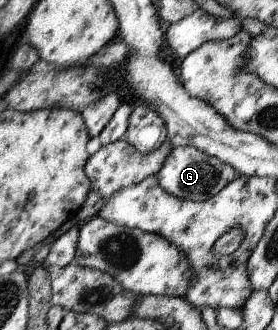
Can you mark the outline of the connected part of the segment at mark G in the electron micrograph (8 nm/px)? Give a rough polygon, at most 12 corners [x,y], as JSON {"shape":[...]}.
{"shape":[[177,146],[156,176],[181,200],[205,201],[237,180],[232,166]]}

